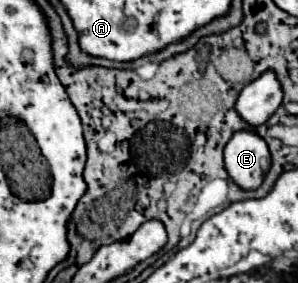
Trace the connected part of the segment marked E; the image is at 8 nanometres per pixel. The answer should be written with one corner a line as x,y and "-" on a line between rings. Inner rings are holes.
238,131
224,149
224,165
242,189
256,189
270,169
266,141
254,131

